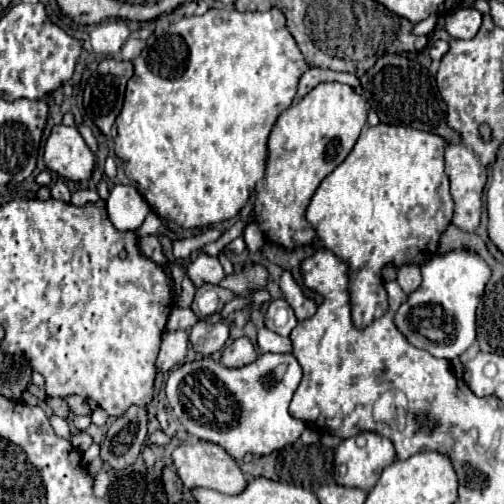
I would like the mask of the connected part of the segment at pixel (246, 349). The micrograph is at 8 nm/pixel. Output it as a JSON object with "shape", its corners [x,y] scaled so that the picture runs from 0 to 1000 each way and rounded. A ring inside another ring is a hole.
{"shape":[[[472,671],[440,698],[440,722],[452,730],[480,730],[512,710],[500,679],[492,671]]]}

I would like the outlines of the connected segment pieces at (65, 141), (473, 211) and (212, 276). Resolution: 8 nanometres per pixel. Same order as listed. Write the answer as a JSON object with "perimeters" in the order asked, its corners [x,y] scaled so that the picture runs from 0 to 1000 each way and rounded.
{"perimeters":[[[[115,246],[103,254],[91,278],[87,325],[115,349],[163,365],[183,353],[187,302],[167,282],[151,250]]],[[[885,286],[881,313],[885,313],[885,345],[893,353],[897,397],[901,397],[897,444],[921,460],[940,460],[952,444],[952,425],[956,425],[956,377],[964,365],[964,333],[952,329],[940,302],[921,286]]],[[[393,504],[373,528],[373,548],[397,571],[401,563],[433,563],[448,544],[444,544],[440,524],[437,524],[433,512]]]]}

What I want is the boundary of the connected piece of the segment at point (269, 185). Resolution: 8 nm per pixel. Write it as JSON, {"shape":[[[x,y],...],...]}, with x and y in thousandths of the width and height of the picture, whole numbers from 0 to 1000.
{"shape":[[[675,163],[631,167],[552,230],[532,274],[528,349],[504,401],[504,433],[540,480],[571,496],[627,484],[627,460],[611,452],[603,421],[635,361],[698,302],[726,250],[726,230],[730,214],[718,190]]]}

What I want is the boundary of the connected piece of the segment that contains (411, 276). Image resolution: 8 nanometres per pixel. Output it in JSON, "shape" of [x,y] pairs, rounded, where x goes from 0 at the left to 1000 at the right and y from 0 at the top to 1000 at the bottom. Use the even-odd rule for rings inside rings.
{"shape":[[[798,528],[790,536],[790,548],[786,548],[790,563],[798,567],[798,575],[806,583],[817,583],[833,563],[837,563],[837,552],[833,552],[833,532],[829,528]]]}

